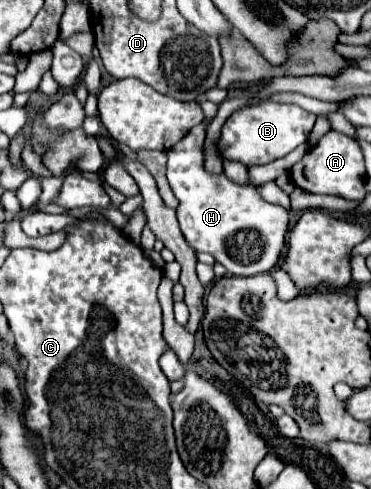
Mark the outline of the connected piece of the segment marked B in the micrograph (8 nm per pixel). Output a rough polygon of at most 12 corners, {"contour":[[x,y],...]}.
{"contour":[[268,101],[234,111],[218,149],[264,165],[306,143],[316,115]]}

